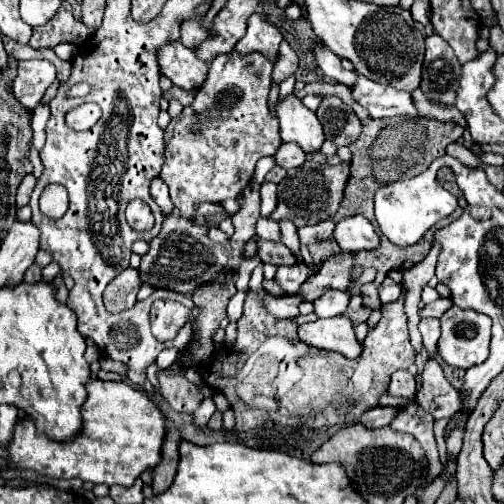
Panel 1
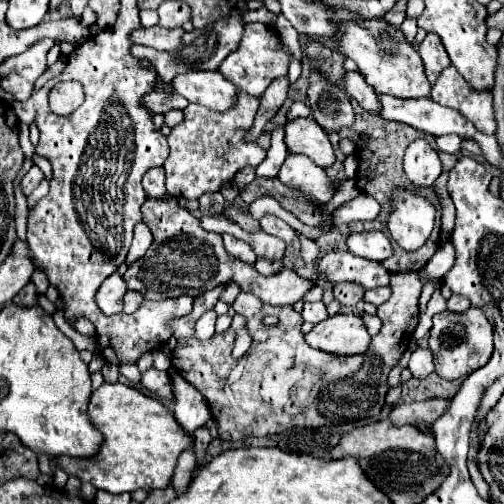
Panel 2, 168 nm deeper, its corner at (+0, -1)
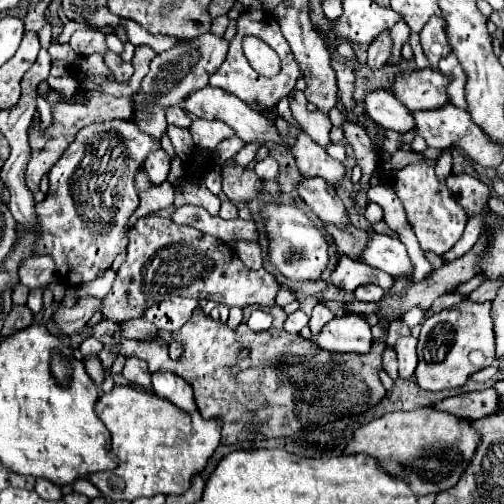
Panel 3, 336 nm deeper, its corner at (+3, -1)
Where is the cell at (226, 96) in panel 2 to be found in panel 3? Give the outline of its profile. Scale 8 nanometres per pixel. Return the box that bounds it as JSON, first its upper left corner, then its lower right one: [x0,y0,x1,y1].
[184,87,284,147]

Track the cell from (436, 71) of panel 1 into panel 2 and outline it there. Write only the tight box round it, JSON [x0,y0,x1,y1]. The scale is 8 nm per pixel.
[417,33,451,85]

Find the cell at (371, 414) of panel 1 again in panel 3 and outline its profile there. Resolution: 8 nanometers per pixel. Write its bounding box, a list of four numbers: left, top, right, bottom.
[434,389,500,421]

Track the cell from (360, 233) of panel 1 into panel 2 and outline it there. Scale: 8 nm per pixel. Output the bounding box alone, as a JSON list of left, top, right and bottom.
[347,231,393,261]

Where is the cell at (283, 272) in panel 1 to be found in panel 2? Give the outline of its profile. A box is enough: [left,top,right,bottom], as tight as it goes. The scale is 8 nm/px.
[315,251,391,289]

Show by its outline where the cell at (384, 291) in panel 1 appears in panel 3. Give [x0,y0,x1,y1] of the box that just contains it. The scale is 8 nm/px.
[354,285,384,301]

